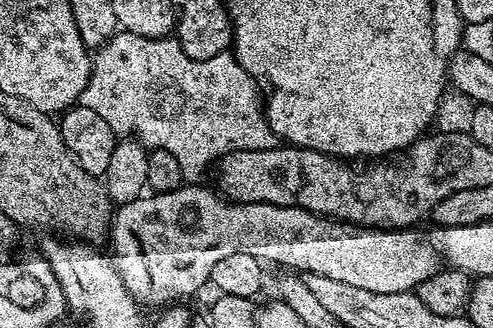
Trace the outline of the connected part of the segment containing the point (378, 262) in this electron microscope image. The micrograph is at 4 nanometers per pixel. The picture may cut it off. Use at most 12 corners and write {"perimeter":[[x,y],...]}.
{"perimeter":[[187,182],[114,209],[136,301],[206,289],[253,254],[373,294],[440,271],[418,231]]}

